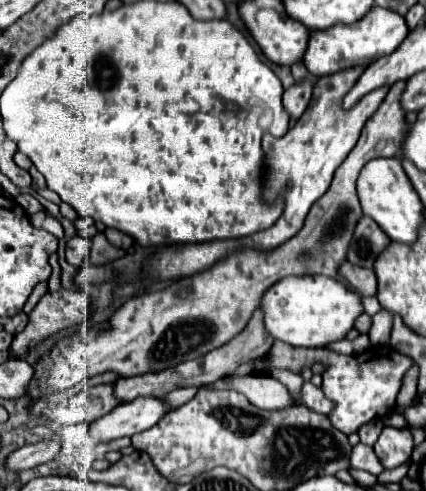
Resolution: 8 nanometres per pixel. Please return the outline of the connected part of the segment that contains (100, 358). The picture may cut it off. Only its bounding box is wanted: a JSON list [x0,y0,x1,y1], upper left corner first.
[41,82,407,392]

